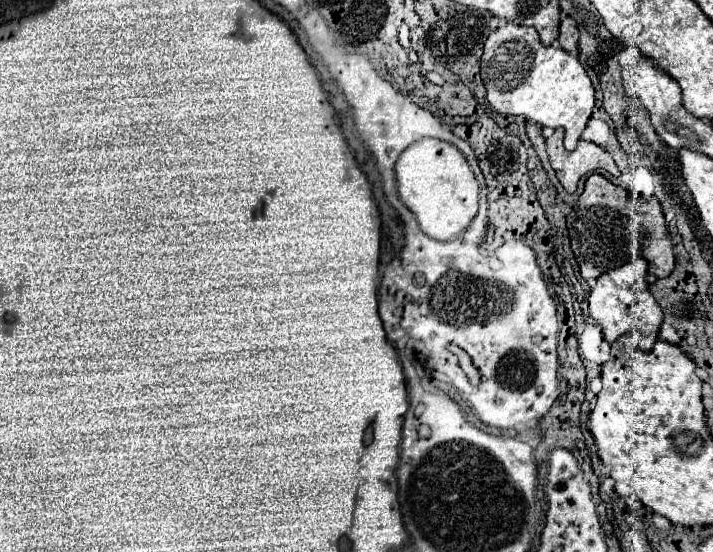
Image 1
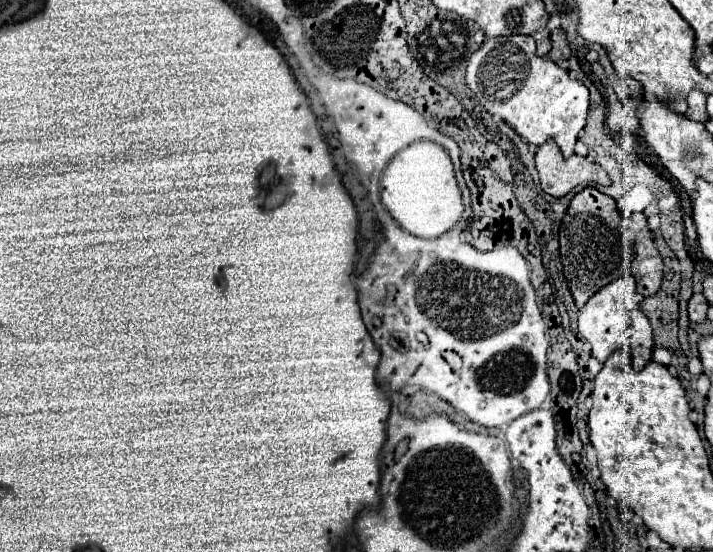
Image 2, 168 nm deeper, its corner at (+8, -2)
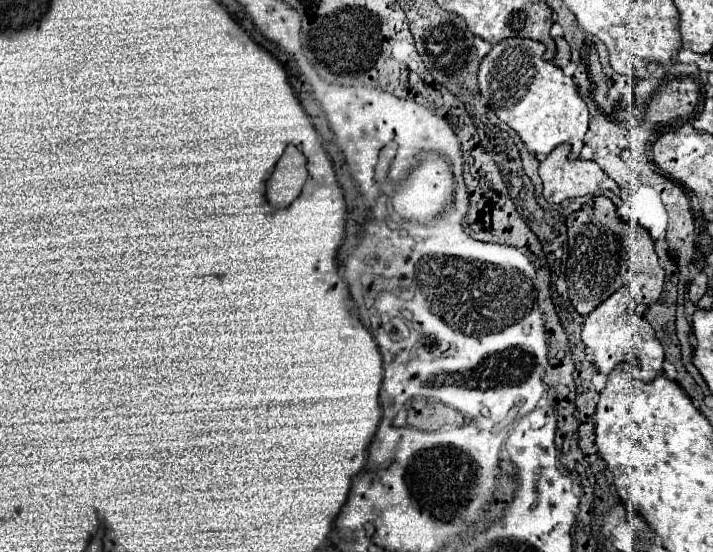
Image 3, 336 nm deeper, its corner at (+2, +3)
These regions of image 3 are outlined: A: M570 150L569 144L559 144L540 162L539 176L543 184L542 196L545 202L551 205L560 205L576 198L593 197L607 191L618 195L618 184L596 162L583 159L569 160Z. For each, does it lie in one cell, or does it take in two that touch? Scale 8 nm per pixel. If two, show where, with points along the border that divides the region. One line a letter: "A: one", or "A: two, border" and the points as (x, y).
A: one

